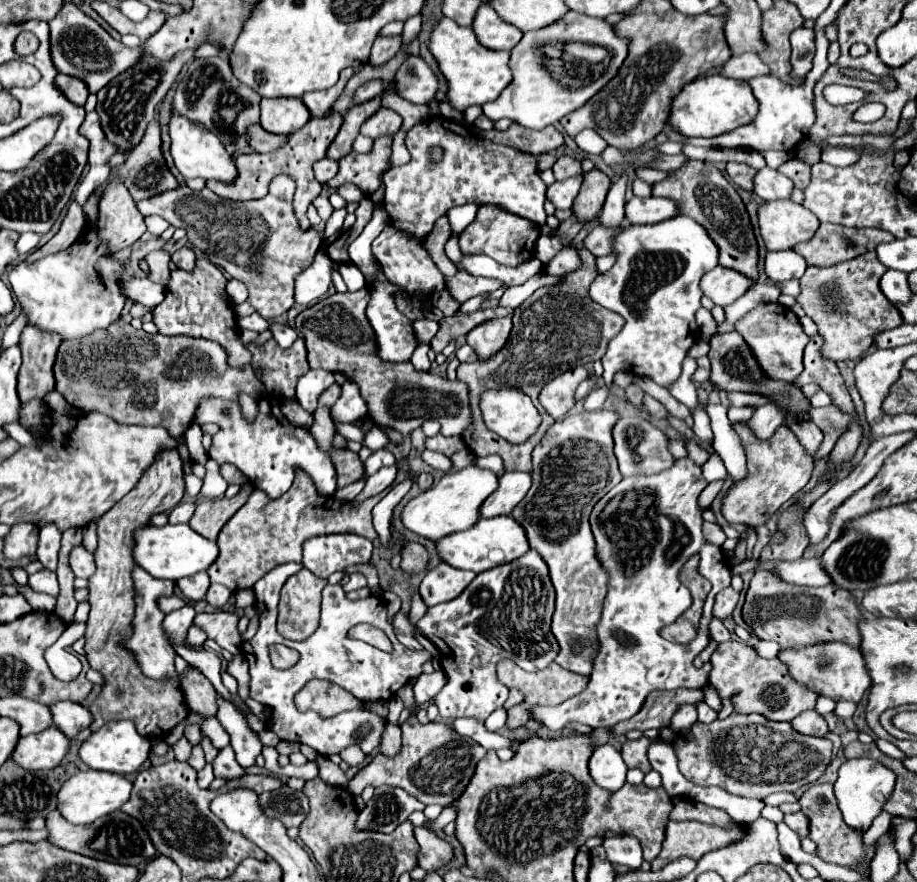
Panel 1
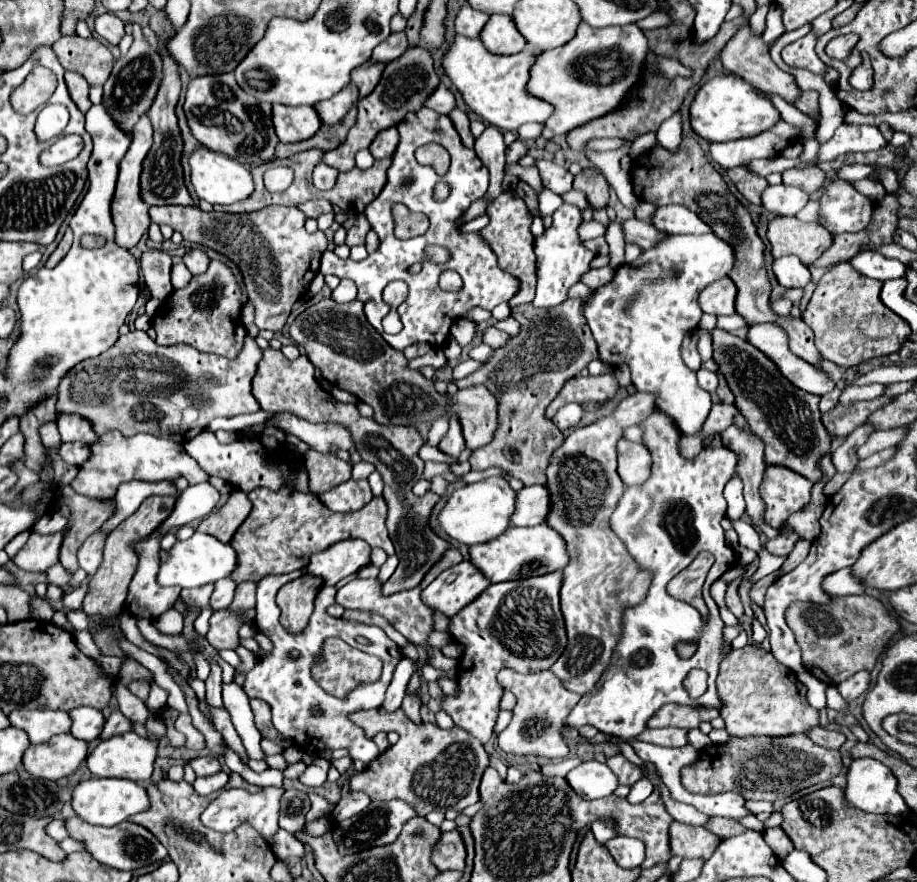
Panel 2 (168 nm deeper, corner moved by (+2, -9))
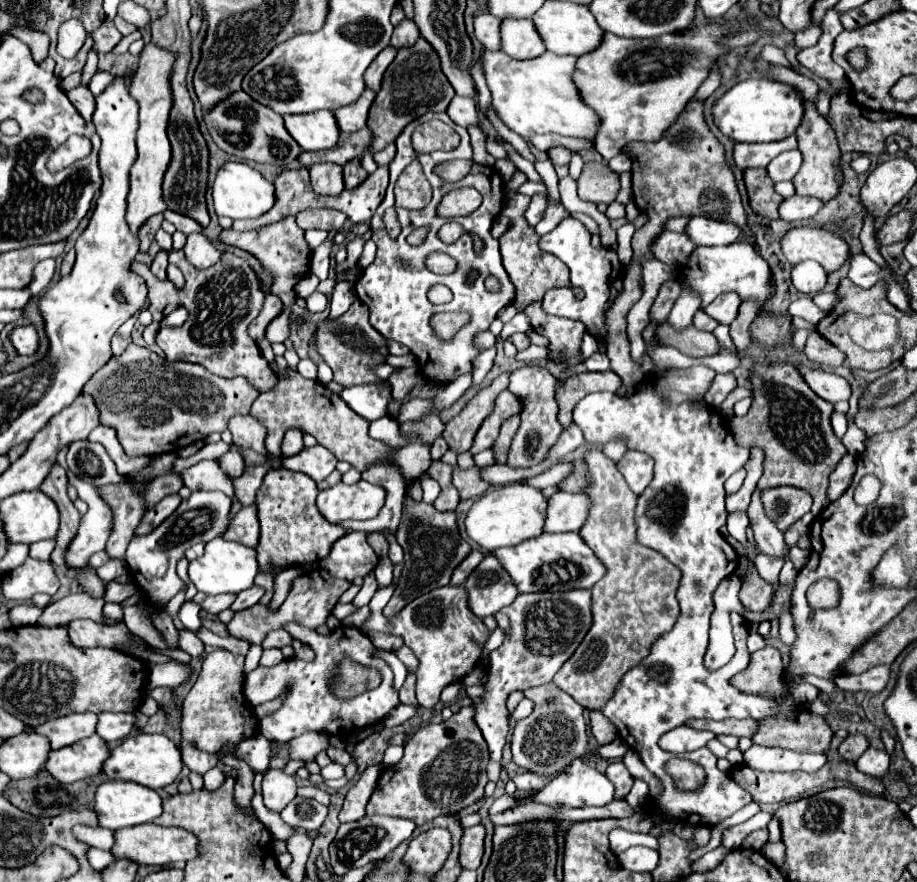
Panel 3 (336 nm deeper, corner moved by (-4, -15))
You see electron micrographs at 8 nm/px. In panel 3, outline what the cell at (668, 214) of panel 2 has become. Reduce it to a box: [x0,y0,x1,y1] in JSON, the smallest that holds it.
[687,216,743,246]

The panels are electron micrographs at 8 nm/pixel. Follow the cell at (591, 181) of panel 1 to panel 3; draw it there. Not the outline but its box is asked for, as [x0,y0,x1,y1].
[577,162,619,202]

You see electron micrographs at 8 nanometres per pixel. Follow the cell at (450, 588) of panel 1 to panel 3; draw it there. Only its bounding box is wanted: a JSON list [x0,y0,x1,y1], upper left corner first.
[465,552,521,618]

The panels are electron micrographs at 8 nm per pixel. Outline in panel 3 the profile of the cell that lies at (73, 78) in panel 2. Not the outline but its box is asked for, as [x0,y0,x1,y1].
[67,86,95,120]

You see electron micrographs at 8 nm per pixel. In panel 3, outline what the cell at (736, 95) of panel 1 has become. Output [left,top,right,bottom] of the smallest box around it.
[713,78,805,142]

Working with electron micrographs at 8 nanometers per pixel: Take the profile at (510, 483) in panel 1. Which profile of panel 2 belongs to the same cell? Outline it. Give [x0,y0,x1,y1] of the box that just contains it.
[511,484,549,526]

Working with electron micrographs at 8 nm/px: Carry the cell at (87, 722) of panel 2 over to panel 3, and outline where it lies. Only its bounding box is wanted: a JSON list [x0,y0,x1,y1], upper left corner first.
[97,712,137,742]

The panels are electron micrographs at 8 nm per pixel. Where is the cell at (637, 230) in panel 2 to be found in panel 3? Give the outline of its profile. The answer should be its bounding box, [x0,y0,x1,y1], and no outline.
[653,230,697,268]

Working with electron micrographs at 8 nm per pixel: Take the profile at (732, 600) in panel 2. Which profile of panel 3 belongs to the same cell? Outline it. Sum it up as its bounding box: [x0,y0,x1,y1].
[739,560,771,610]

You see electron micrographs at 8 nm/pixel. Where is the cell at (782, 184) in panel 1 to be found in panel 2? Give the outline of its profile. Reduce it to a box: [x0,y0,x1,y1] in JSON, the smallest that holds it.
[761,184,809,216]

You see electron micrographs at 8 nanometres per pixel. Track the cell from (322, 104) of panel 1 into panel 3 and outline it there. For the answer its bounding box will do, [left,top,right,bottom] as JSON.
[335,90,375,132]

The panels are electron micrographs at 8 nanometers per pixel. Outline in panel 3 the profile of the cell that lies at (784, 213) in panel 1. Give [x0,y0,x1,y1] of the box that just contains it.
[781,226,849,272]

